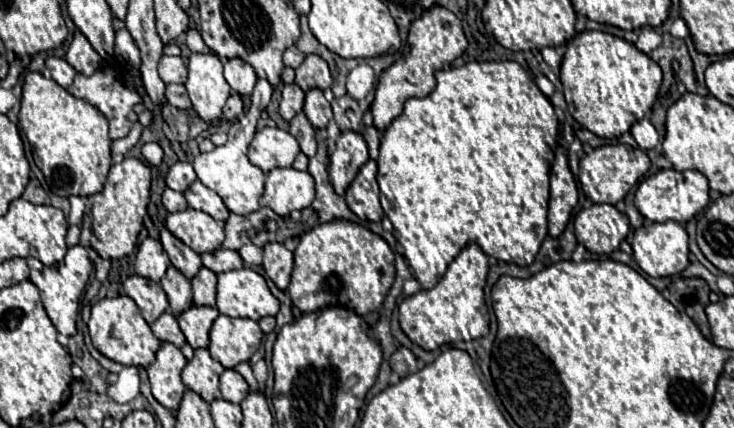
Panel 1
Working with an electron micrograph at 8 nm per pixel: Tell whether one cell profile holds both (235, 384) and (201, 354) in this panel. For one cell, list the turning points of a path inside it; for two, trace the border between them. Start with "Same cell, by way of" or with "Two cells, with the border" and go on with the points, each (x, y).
Two cells, with the border (222, 398), (219, 389), (219, 377), (223, 374), (223, 371), (225, 371), (226, 368)

